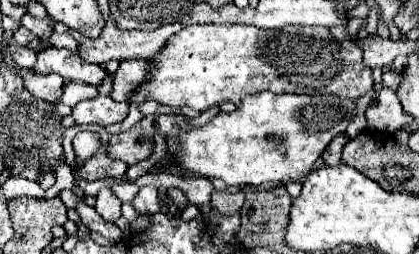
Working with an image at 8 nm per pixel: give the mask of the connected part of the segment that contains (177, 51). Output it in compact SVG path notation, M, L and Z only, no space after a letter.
M189 25L189 27L183 27L175 37L171 37L167 41L167 47L163 47L163 51L153 59L153 65L155 65L155 73L151 73L151 77L147 77L147 81L137 89L135 95L131 95L129 99L131 101L147 101L147 99L155 99L163 105L171 105L171 107L183 107L183 105L189 105L197 111L205 111L205 109L211 109L215 105L221 105L225 101L231 101L235 103L235 107L241 103L241 99L245 95L255 95L255 93L261 93L261 91L271 91L271 93L305 93L305 95L327 95L327 93L335 93L335 95L341 95L341 97L347 97L347 99L353 99L357 101L361 95L365 95L371 85L373 85L373 77L371 77L371 69L363 65L363 51L357 43L353 41L337 41L329 27L283 27L283 29L259 29L259 27L253 27L253 25Z

